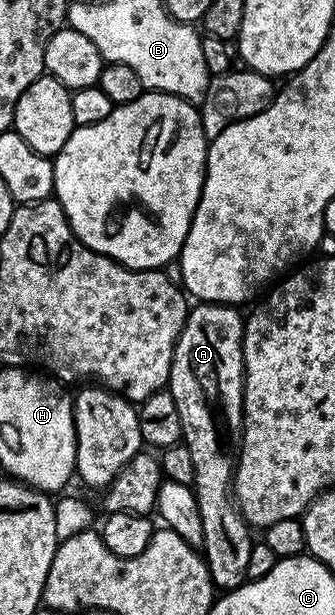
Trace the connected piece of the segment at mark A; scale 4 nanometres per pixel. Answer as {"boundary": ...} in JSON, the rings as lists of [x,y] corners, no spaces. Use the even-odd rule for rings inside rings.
{"boundary":[[[201,302],[193,305],[184,321],[180,338],[176,341],[167,389],[178,404],[178,416],[182,416],[182,442],[190,448],[194,460],[194,480],[198,512],[202,512],[204,563],[217,591],[237,590],[244,585],[250,568],[250,548],[253,531],[240,515],[234,501],[232,480],[236,477],[236,460],[244,436],[244,320],[245,315],[235,306],[223,306],[220,302]]]}

